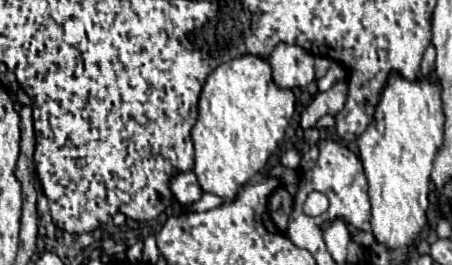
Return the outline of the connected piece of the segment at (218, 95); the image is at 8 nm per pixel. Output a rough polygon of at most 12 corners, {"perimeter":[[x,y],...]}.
{"perimeter":[[266,57],[206,79],[192,127],[202,191],[234,201],[295,112]]}

